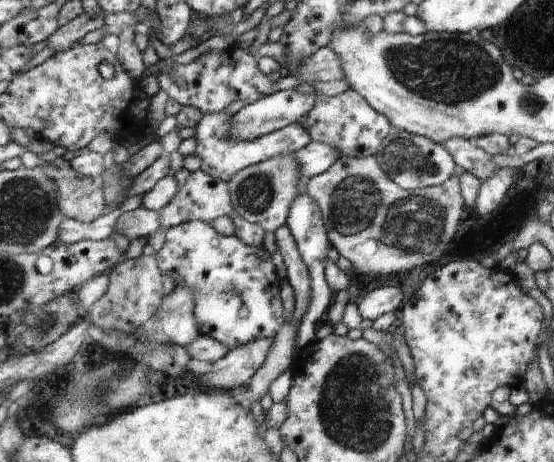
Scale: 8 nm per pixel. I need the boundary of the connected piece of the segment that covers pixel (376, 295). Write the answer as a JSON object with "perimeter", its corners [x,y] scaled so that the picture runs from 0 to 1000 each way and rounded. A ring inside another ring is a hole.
{"perimeter":[[[718,615],[682,621],[646,647],[646,675],[653,693],[679,693],[691,680],[717,675],[727,645],[726,623]]]}

